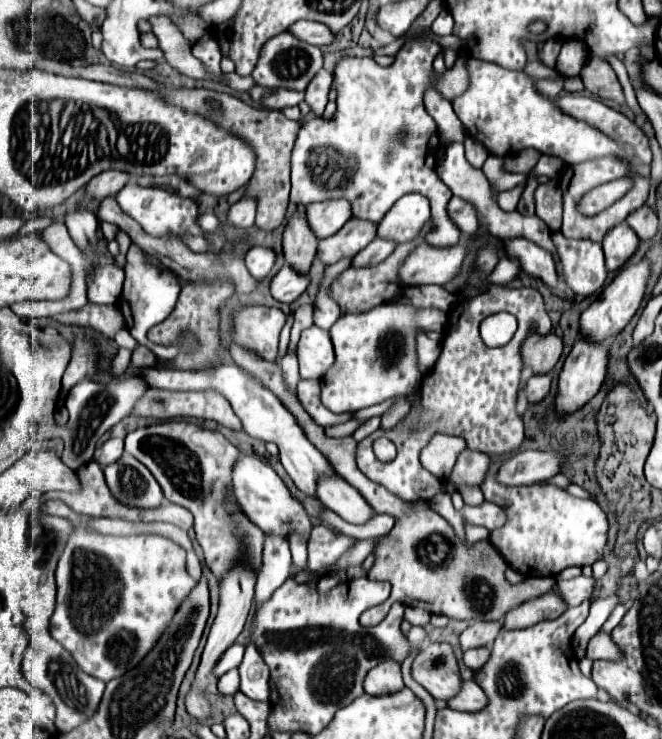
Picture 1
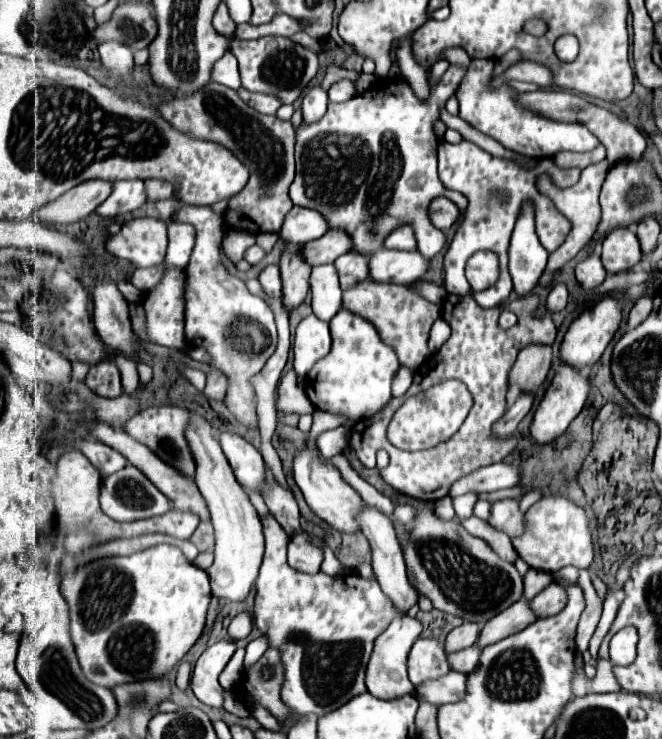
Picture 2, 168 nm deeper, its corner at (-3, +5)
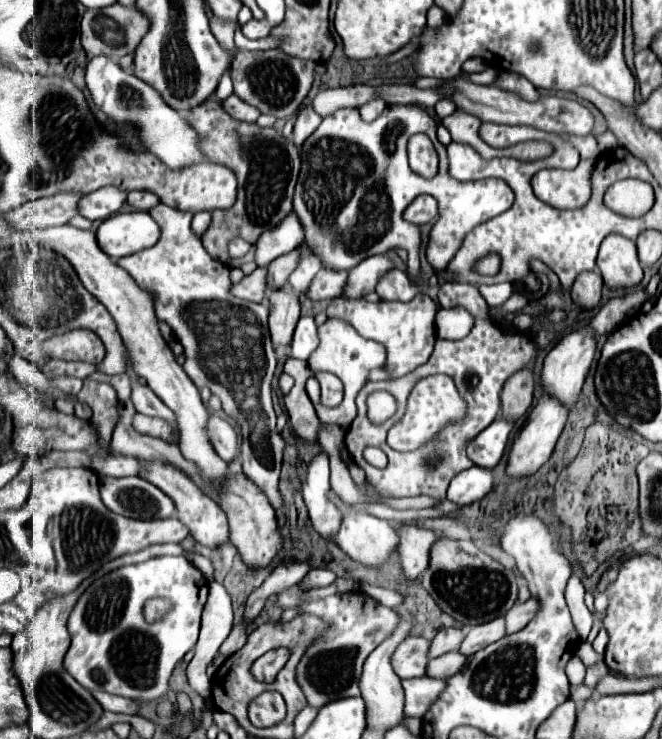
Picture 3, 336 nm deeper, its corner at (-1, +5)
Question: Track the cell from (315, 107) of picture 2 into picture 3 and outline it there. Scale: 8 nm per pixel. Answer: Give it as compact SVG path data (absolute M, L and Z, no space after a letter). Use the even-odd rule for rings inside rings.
M306 106L298 112L296 124L294 124L294 146L300 150L304 140L320 126L322 118L312 110L312 106Z

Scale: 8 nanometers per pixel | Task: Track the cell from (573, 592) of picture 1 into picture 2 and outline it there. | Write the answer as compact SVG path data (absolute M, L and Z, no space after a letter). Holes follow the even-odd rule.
M552 582L550 586L546 586L536 598L532 598L532 602L530 602L530 606L532 606L532 610L542 618L546 618L546 616L554 616L554 614L558 614L560 610L564 610L564 606L566 606L566 588L564 588L564 584L560 584L560 582Z

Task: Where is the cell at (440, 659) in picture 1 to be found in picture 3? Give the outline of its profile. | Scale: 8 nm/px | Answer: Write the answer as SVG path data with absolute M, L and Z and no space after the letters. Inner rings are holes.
M408 636L404 638L394 654L392 654L392 668L400 678L418 678L426 674L428 664L428 648L430 642L422 636Z

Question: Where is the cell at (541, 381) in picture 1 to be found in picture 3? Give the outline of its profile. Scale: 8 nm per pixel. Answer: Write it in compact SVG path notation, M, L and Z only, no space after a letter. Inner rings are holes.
M496 418L486 430L482 430L482 434L478 434L468 444L468 450L466 450L474 466L482 466L488 470L494 468L504 454L510 430L512 430L512 422L506 422L504 418Z

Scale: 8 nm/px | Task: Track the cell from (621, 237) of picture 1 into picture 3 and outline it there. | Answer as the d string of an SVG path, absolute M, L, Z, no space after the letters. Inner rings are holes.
M618 234L604 238L596 266L600 268L608 288L632 288L642 282L642 266L636 256L636 244Z

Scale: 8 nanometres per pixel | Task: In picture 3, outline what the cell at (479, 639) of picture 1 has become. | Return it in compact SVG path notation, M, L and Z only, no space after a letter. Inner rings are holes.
M444 628L444 630L440 630L440 632L434 636L434 640L430 642L430 652L428 652L428 656L430 656L430 658L436 658L436 656L440 656L440 654L458 650L460 644L462 644L462 638L464 638L464 632L458 630L458 628Z

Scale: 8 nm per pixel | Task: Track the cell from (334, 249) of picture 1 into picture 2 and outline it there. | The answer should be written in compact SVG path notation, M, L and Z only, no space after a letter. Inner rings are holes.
M334 228L334 230L328 230L324 238L304 244L304 258L308 258L310 266L332 264L338 256L350 252L352 246L354 244L352 244L350 234L342 228Z

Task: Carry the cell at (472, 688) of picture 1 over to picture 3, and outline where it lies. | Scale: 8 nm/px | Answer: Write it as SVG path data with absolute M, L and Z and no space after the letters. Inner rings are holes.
M428 676L402 680L402 688L406 692L404 714L422 718L426 714L426 710L432 706L434 698L438 698L438 694L444 690L444 686L446 686L444 680L436 680L436 678L428 678Z

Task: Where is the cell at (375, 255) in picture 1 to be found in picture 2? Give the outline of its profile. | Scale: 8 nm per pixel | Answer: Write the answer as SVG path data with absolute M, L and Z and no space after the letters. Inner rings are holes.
M348 252L348 254L340 256L334 262L334 266L338 270L342 290L346 290L348 286L354 286L356 282L360 282L360 278L366 278L370 274L370 266L368 264L370 264L370 256L366 256L366 254Z

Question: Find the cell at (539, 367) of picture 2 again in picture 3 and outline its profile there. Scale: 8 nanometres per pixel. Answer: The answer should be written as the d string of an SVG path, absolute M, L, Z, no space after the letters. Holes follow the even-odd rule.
M518 370L512 374L500 394L502 400L502 418L508 422L516 422L532 404L532 392L534 392L534 380L530 370Z

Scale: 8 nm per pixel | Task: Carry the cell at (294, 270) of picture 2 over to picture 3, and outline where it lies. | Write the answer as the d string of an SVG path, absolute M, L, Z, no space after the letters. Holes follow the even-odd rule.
M272 290L268 302L270 302L272 344L276 350L280 350L280 348L288 350L292 344L292 334L294 334L296 322L300 318L298 296L284 292L284 290Z

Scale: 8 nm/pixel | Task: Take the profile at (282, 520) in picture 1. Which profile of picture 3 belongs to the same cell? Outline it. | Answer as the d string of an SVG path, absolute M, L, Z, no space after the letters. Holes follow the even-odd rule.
M212 414L208 418L208 424L206 424L206 432L208 432L208 438L216 450L216 454L226 460L226 462L232 462L236 456L238 456L238 440L236 440L236 432L234 428L218 418L216 414Z

